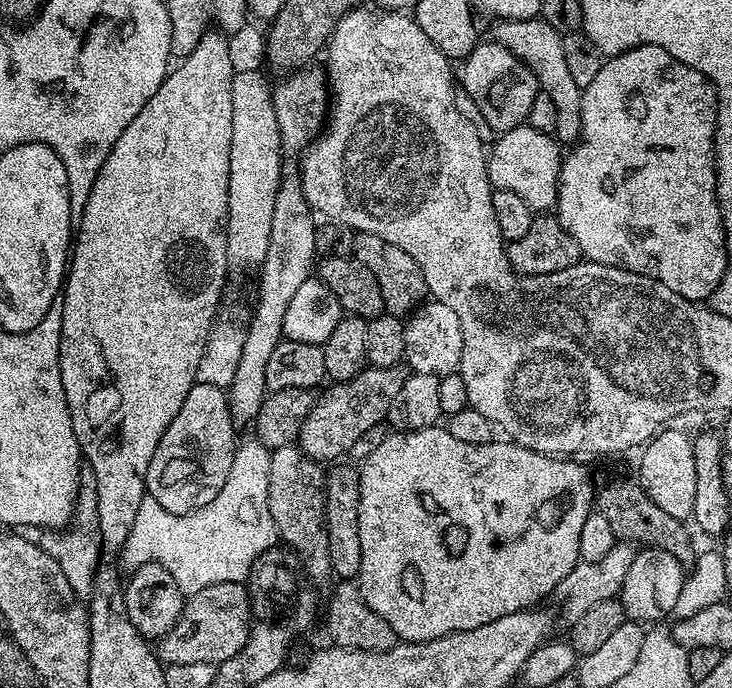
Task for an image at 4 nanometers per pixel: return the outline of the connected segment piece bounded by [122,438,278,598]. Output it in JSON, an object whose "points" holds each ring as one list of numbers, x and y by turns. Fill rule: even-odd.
{"points":[[249,438,245,444,239,443,230,466,230,478,218,490,218,498,190,514,170,514,158,506,156,499,145,494,130,538,124,543,123,567,135,570,144,564,160,564,174,578,176,590,186,598,218,582,247,581,256,559,278,544,268,505,271,457,270,449,258,439]]}

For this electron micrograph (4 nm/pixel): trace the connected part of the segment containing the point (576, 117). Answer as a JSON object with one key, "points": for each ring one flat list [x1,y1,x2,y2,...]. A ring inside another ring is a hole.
{"points":[[542,18,535,20,496,20,494,26,496,26,495,43,510,50,510,54,514,54,519,60,522,60,528,69,535,74,539,91,550,94,550,99,554,101,554,107,558,109,558,126,554,133,557,141,564,146,575,145,580,138,580,127,582,126,582,89,578,86,578,82,574,82,574,77,570,75,570,69,566,66,566,57,562,50,562,42,564,41,562,33,554,26,547,24]]}

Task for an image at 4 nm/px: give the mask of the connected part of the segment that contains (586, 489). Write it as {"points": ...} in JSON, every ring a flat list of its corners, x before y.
{"points":[[433,426,423,428,422,430,414,430,413,432,393,431,391,434,385,435,382,444,359,465,360,501,358,502,358,542,362,546,362,566,360,567,360,575,358,577,360,593,366,598,370,610,374,610,382,618,386,618,386,622,390,622,390,630,394,630,394,634,401,641,417,644,418,642,426,642,427,640,437,640,451,632,474,630,474,626,486,626,486,622,494,622,506,614,535,609,539,605,536,603,539,600,546,599,547,596,551,597,555,593,556,587,562,582,562,578,566,578,566,574,570,574,570,570,574,570,574,566,581,563,579,539,582,538,582,526,585,525,587,516,594,510,594,487,592,488,591,474,582,465,575,464,575,459,546,456,542,452,535,452,529,448,523,448,521,444,515,442,504,443,508,444,499,444,499,442,490,444,458,442,458,438,454,438,454,434,450,434,447,427,444,426]]}

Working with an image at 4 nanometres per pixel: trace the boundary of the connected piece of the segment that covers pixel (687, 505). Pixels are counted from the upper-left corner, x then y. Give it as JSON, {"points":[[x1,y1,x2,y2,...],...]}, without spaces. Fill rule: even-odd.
{"points":[[664,428,643,447,638,482,652,502,671,517,687,521,693,517,697,474,695,473,693,439,675,428]]}

